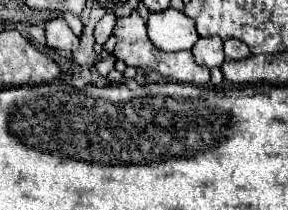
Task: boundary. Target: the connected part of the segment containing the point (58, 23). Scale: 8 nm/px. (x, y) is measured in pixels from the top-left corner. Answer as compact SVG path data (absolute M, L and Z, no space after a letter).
M63 19L49 21L45 27L45 37L47 37L47 47L53 47L53 49L77 51L79 47L79 37L67 27Z

